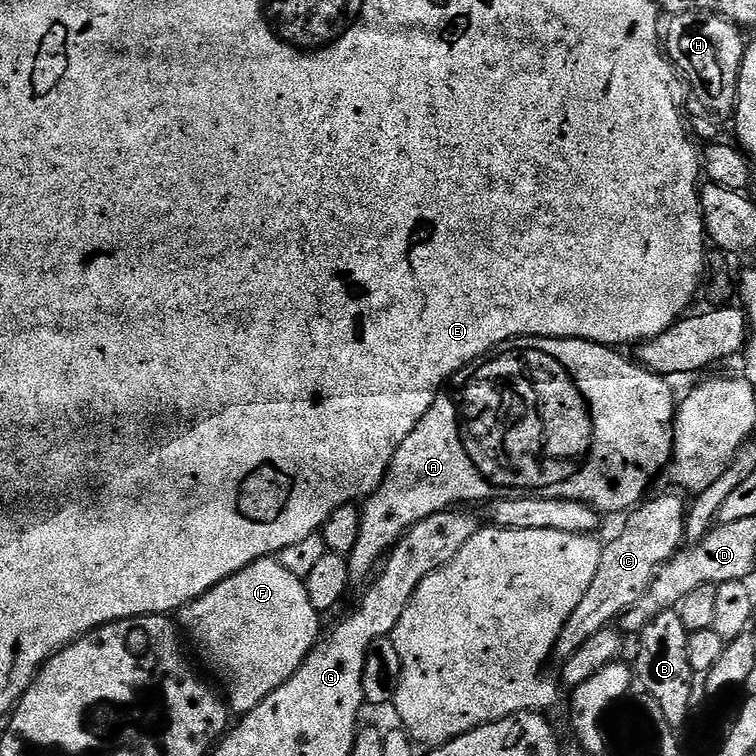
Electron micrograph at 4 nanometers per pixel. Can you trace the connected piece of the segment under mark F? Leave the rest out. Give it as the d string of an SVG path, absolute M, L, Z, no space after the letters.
M276 558L256 560L232 576L227 576L225 580L218 582L208 592L188 604L182 615L189 634L200 643L201 650L208 655L209 666L220 675L221 682L228 687L226 703L236 714L254 710L254 706L258 706L262 698L285 684L304 665L308 653L316 647L322 636L322 616L314 610L314 606L310 606L310 594L303 579L290 574L290 570L286 570L286 566L282 566Z

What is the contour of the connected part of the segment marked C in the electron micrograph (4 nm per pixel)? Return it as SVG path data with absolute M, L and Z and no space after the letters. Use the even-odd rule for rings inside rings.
M676 496L645 499L639 507L627 513L626 519L628 521L625 522L624 529L609 544L605 543L601 547L598 574L594 574L590 588L586 590L586 594L582 594L578 606L574 606L574 612L570 614L566 626L562 626L554 649L561 661L569 660L574 650L578 650L582 642L586 642L586 638L594 638L594 634L609 627L628 609L633 608L652 583L652 577L656 575L660 565L685 543L686 504Z

